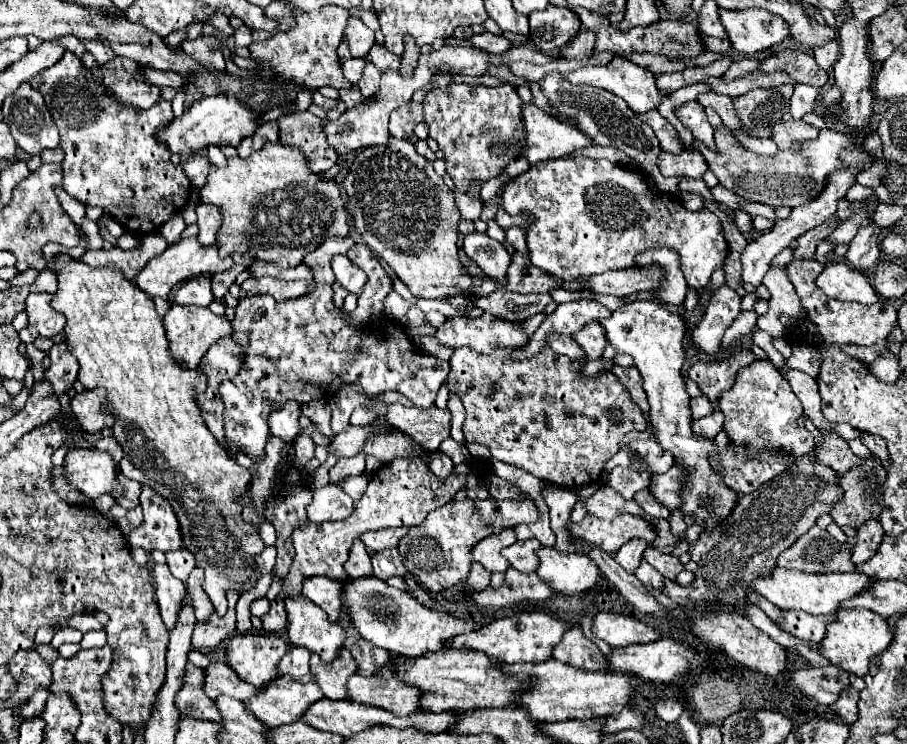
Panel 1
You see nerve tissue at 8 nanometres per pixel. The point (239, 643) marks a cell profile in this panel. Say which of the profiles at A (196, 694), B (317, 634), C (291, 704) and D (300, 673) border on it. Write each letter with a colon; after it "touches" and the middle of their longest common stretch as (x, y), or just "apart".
A: apart
B: touches (286, 639)
C: touches (268, 682)
D: touches (282, 658)

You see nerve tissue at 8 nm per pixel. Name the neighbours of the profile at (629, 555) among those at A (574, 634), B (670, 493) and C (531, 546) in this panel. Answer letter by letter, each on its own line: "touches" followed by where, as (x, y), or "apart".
A: apart
B: apart
C: apart

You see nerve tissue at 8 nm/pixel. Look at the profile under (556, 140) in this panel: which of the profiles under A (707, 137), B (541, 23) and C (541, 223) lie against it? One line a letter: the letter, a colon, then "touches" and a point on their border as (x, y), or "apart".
A: apart
B: apart
C: touches (548, 160)

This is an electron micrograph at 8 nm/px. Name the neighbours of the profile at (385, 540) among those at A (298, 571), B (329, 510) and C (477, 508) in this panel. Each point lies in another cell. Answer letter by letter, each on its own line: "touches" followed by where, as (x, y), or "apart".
A: touches (384, 528)
B: apart
C: touches (401, 537)

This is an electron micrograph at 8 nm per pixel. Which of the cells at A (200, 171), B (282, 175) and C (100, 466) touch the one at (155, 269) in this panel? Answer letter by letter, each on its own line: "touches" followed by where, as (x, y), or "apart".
A: apart
B: touches (218, 253)
C: apart

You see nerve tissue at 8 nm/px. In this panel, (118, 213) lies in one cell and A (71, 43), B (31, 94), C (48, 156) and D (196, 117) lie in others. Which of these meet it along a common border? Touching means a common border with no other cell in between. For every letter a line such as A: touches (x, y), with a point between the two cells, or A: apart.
A: touches (73, 52)
B: touches (43, 100)
C: touches (63, 152)
D: touches (163, 143)

